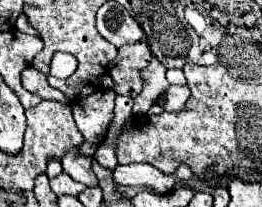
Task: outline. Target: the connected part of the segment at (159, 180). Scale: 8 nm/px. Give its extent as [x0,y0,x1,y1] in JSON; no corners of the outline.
[113,165,193,191]

